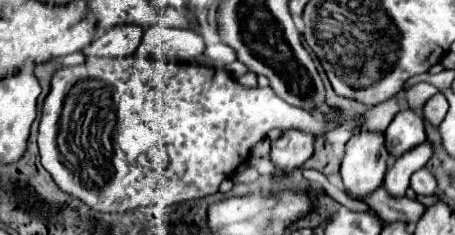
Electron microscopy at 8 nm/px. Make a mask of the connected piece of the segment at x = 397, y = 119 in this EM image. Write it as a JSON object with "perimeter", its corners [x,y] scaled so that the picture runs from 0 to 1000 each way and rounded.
{"perimeter":[[[879,468],[848,545],[844,587],[848,587],[844,621],[866,672],[914,630],[919,613],[936,604],[927,494],[914,485],[910,468]]]}

